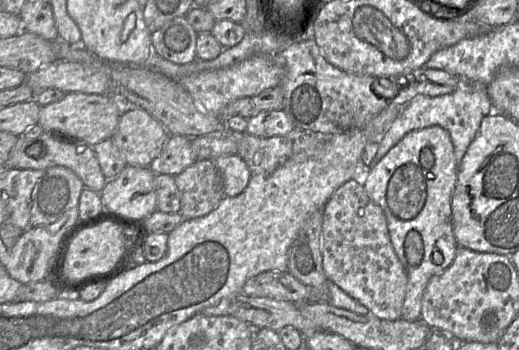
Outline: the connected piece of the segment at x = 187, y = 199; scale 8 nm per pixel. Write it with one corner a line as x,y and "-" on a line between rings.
197,160
173,177
180,196
179,214
184,220
209,214
225,197
222,177
214,160

